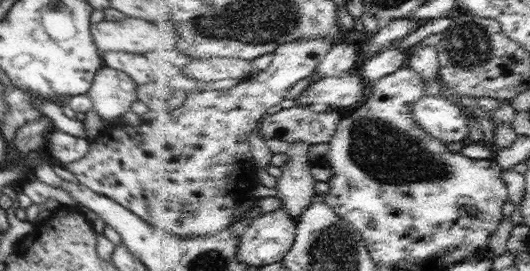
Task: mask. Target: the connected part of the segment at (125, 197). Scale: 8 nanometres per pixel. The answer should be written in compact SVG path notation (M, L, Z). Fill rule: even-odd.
M327 37L317 38L303 38L295 42L289 42L281 46L274 54L275 59L269 66L269 69L260 73L254 74L250 79L241 81L240 84L233 86L230 89L215 90L208 88L201 89L200 91L190 88L183 88L180 91L179 97L175 105L169 110L153 110L144 114L139 113L134 118L129 118L126 122L113 123L113 125L107 125L100 131L99 139L90 145L90 149L85 157L81 157L73 163L63 165L65 169L68 169L78 179L79 183L86 185L89 189L100 193L101 195L112 198L113 201L120 203L123 207L129 209L129 211L140 216L144 221L147 221L148 225L151 225L154 229L164 231L167 229L170 233L174 231L175 234L182 237L203 237L218 235L225 229L229 229L234 224L233 217L235 217L235 209L239 203L245 203L249 197L247 192L251 191L249 185L249 171L257 171L255 161L253 161L253 151L251 151L251 132L255 131L255 128L259 128L261 131L261 123L263 119L268 115L269 109L283 103L287 97L287 93L297 85L301 83L303 79L314 76L318 72L321 61L331 53L331 50L336 46L337 42L334 39Z

